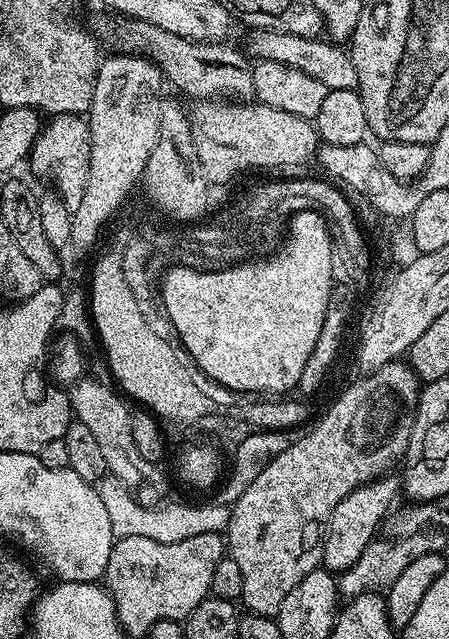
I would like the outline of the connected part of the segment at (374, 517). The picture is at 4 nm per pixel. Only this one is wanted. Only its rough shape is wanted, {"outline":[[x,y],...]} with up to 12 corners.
{"outline":[[402,481],[350,491],[326,522],[323,568],[354,563],[393,512]]}

